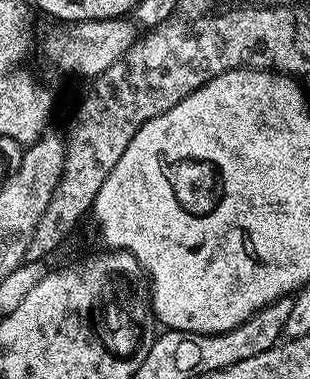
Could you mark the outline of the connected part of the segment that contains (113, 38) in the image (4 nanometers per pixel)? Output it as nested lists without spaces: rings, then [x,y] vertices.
[[[126,17],[68,22],[56,27],[56,30],[48,32],[47,39],[43,42],[44,56],[61,73],[76,74],[84,80],[90,80],[101,72],[105,72],[109,64],[117,64],[117,60],[121,60],[125,52],[129,52],[129,48],[135,43],[137,37],[136,23]]]

